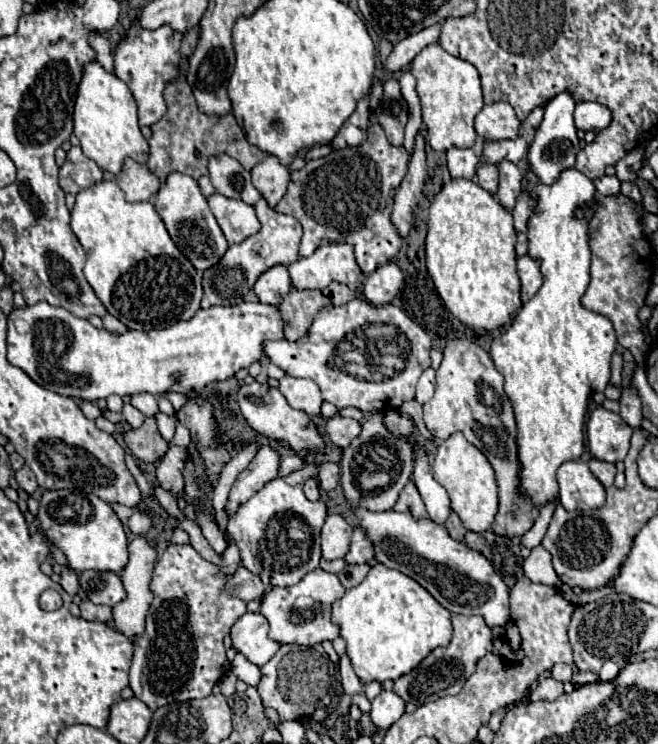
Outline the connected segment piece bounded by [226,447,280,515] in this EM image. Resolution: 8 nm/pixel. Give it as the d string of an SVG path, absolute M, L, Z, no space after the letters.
M262 447L252 463L238 475L236 483L230 489L230 497L226 503L226 515L234 515L242 503L246 503L252 495L256 495L270 479L276 477L280 465L280 457L274 449Z

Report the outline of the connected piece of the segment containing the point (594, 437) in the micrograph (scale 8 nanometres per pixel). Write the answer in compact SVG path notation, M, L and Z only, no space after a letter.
M596 407L590 413L588 427L588 449L590 455L598 461L618 463L624 461L630 449L632 427L614 411Z

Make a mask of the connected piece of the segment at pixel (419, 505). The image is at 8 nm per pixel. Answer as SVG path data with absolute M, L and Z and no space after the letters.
M410 479L408 483L406 483L406 487L402 489L402 493L400 493L400 499L398 499L398 503L394 505L394 511L410 511L414 517L428 517L426 515L426 507L424 507L424 503L422 503L422 499L420 499L420 495L418 495L418 489L414 487L414 479Z

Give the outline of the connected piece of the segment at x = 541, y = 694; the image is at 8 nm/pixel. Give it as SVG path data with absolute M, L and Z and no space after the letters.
M548 677L548 679L540 681L538 687L536 687L528 697L524 697L524 699L528 699L528 701L554 701L554 699L558 699L562 693L564 693L562 683L556 681L556 679L552 679L552 677Z

